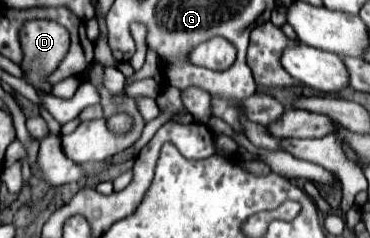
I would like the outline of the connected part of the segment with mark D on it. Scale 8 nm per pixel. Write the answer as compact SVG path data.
M29 21L19 33L23 47L21 69L27 73L27 81L33 87L41 87L51 93L51 85L45 77L61 63L69 49L69 33L55 21Z

